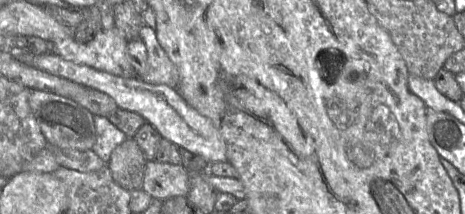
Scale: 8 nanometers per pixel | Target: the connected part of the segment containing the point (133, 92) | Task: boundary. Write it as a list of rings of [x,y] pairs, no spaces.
[[[53,52],[41,55],[23,53],[17,58],[49,74],[107,94],[119,108],[135,112],[143,117],[158,131],[162,138],[172,142],[177,147],[203,157],[209,163],[227,161],[227,147],[217,128],[210,119],[188,105],[176,88],[171,88],[165,84],[146,83],[138,77],[115,76],[84,64],[66,60]]]

